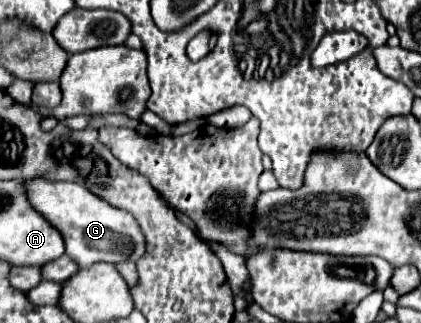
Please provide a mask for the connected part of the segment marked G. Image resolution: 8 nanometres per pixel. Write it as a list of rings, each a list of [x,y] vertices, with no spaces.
[[[34,178],[28,180],[26,186],[32,208],[50,220],[50,224],[58,226],[58,230],[62,230],[66,254],[74,258],[80,268],[90,268],[94,262],[136,262],[142,258],[142,254],[146,254],[146,238],[130,212],[102,202],[102,198],[74,182],[50,182],[44,178]]]

